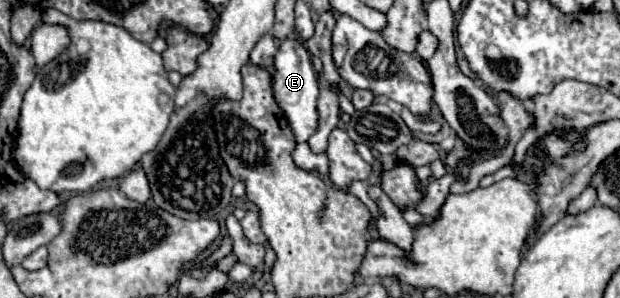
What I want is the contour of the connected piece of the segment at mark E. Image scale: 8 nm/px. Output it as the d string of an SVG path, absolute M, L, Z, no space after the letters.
M286 39L280 43L278 53L274 57L274 97L280 109L284 111L292 133L296 135L298 143L308 141L316 129L318 129L318 111L316 111L316 99L318 99L318 75L314 71L314 65L310 61L310 53L304 49L304 45L296 39Z

